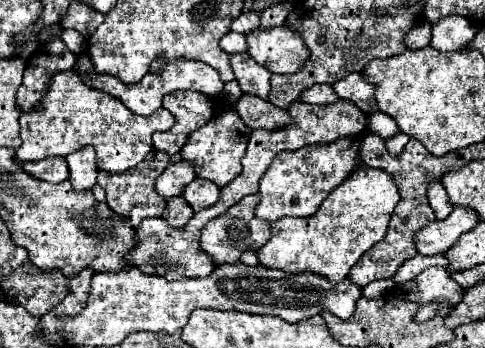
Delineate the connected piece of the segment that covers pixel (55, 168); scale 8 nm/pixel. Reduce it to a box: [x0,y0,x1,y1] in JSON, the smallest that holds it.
[20,159,68,183]

